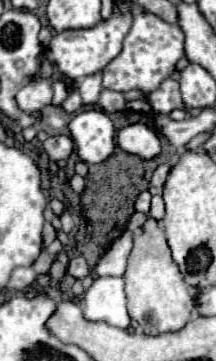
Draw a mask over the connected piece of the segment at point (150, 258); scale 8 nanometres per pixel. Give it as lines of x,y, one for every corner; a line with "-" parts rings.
148,216
148,220
144,222
142,234
134,236
134,246
128,256
124,282
126,282
128,314
144,328
146,334
176,332
190,320
194,310
194,298
190,296
190,288
184,282
178,264
170,254
162,224
152,216

